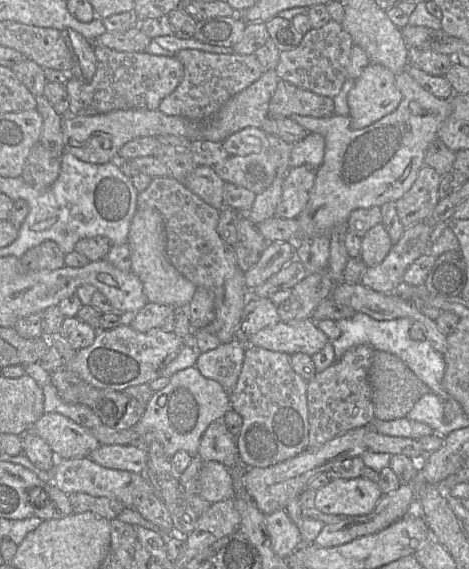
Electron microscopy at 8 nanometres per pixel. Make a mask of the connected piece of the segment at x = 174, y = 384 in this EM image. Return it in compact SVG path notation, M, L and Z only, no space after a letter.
M196 366L174 373L163 389L153 392L145 405L145 412L134 426L138 434L137 443L143 444L146 433L153 433L162 444L165 453L172 458L179 450L186 451L191 457L198 455L201 437L208 426L223 419L231 409L230 399L222 385L204 377Z

